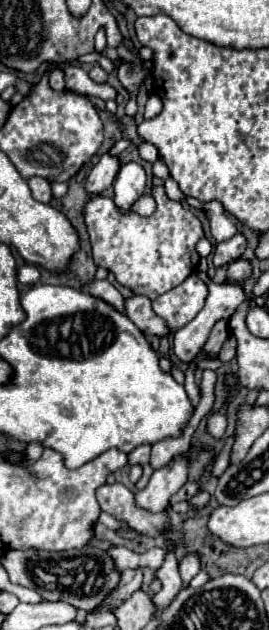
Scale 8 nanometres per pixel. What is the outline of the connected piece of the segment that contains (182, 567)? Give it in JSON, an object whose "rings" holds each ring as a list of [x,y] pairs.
{"rings":[[[189,552],[183,556],[181,564],[179,564],[179,572],[183,578],[183,586],[189,586],[189,582],[193,580],[193,576],[201,570],[201,562],[199,562],[199,554],[197,552]]]}

